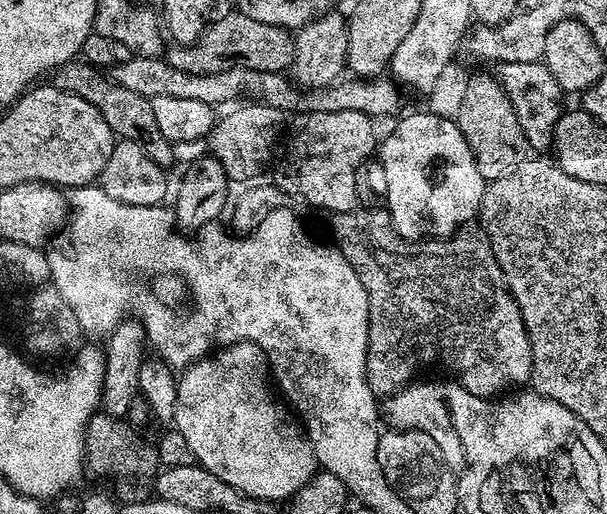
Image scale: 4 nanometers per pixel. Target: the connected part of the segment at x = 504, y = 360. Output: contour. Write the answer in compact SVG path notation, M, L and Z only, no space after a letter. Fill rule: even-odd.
M362 208L335 213L331 217L331 239L346 262L354 266L354 274L358 274L366 290L366 382L373 394L377 398L387 398L401 392L407 384L417 379L416 371L420 364L432 364L435 360L445 364L453 372L451 375L455 383L475 396L496 398L517 386L527 385L532 379L530 340L514 298L508 295L508 289L504 287L504 276L496 265L487 239L479 235L453 234L447 238L407 240L393 230L387 211L375 212L372 208Z

